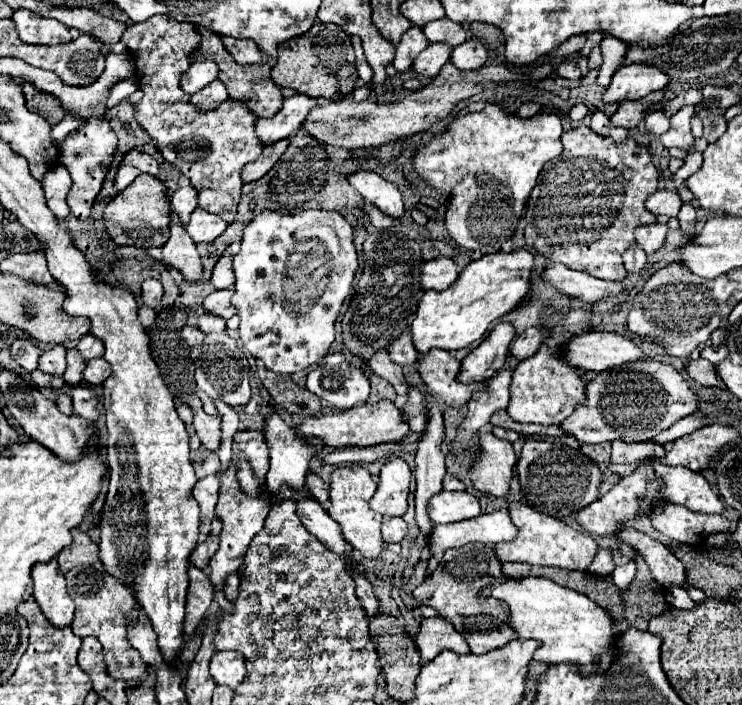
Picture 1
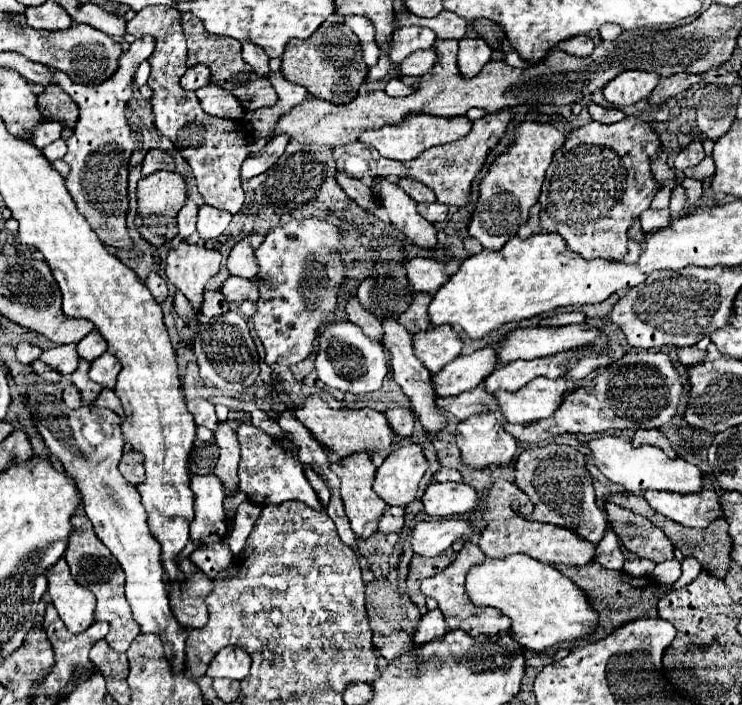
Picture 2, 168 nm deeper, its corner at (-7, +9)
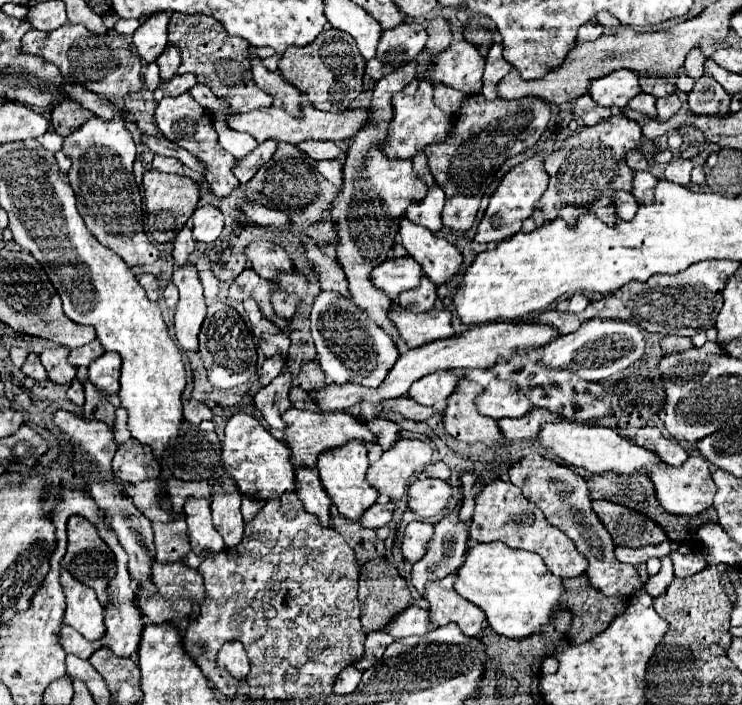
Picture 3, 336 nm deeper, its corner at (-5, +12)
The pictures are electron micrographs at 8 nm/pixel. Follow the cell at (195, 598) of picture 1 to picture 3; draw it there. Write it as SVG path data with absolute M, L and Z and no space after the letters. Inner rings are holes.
M182 560L178 562L154 562L152 564L152 584L156 586L154 592L136 592L138 610L150 618L152 624L162 622L180 622L192 614L192 602L202 602L204 598L204 584L198 570L188 568Z

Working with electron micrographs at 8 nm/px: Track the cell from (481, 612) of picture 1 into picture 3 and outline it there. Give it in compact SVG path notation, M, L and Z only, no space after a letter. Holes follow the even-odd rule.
M450 574L442 580L434 580L426 584L426 600L430 602L430 624L432 628L454 622L460 626L464 636L478 636L488 624L482 610L478 610L472 602L464 600L454 590L456 574Z

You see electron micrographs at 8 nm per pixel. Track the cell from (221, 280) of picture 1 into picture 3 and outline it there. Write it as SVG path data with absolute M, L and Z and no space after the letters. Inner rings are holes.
M252 242L246 248L250 266L258 276L266 280L276 280L278 272L294 272L294 262L286 250L274 242Z

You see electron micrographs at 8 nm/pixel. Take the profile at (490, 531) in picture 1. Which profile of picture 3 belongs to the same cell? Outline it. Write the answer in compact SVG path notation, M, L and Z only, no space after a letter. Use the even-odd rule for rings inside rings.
M410 522L404 530L402 556L408 562L418 562L426 554L426 542L432 538L432 524L428 522Z

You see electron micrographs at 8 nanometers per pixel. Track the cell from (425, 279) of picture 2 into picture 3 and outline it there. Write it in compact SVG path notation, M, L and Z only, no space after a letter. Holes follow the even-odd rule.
M406 256L406 258L388 258L386 262L382 262L378 268L374 268L370 280L378 290L386 292L386 296L396 298L402 290L418 286L422 276L424 276L422 266L416 264L412 256Z

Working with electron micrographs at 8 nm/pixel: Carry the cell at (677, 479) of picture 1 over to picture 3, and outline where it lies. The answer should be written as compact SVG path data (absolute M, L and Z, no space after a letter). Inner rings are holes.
M560 420L560 422L546 422L542 424L540 432L538 432L538 442L540 446L552 454L558 456L560 460L584 468L592 474L600 474L600 472L618 472L618 474L632 474L634 470L640 468L650 468L652 464L656 466L664 466L662 460L638 446L632 444L632 440L624 438L618 434L618 430L614 428L606 428L606 426L592 426L592 424L578 424L578 422L570 422L570 420Z

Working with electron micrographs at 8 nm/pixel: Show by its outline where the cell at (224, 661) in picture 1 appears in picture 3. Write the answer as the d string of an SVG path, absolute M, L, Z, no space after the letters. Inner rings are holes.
M226 642L218 652L218 666L226 668L232 676L238 680L244 680L250 672L250 662L246 656L246 650L240 642Z

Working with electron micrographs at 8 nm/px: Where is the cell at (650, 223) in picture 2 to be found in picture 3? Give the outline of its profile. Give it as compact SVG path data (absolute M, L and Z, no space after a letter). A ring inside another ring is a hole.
M636 172L634 174L634 190L632 194L638 198L638 200L644 200L648 202L652 192L654 192L654 186L656 186L658 178L652 176L650 172Z

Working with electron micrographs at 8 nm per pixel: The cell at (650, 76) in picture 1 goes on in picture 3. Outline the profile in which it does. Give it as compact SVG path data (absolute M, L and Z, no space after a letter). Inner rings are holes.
M630 70L610 72L598 80L592 80L588 94L600 106L626 108L628 100L632 100L636 94L640 94L638 74L634 74Z

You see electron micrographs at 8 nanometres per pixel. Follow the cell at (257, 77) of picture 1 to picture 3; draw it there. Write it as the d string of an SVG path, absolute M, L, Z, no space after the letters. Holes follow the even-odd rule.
M174 12L168 28L168 44L180 48L182 64L178 68L178 74L194 74L198 84L206 84L218 98L224 98L228 102L230 112L250 112L272 106L274 98L262 92L252 80L250 62L246 60L246 50L250 44L238 36L230 36L212 16L190 16Z

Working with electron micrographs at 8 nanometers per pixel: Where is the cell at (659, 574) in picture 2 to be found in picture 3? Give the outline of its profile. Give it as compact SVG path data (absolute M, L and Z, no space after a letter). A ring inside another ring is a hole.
M690 550L688 554L680 554L680 552L672 552L670 554L674 560L674 574L678 578L686 578L686 576L694 576L696 572L704 570L708 564L704 560L704 556L700 552Z

